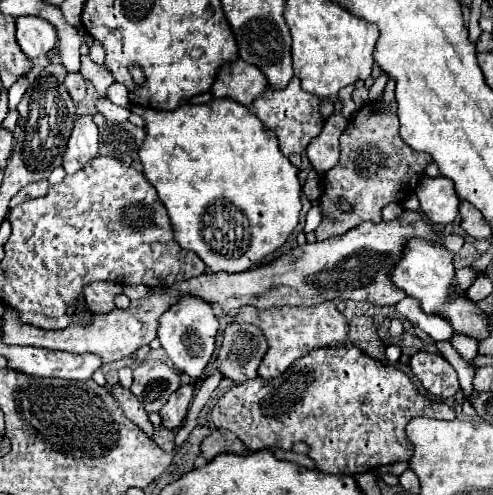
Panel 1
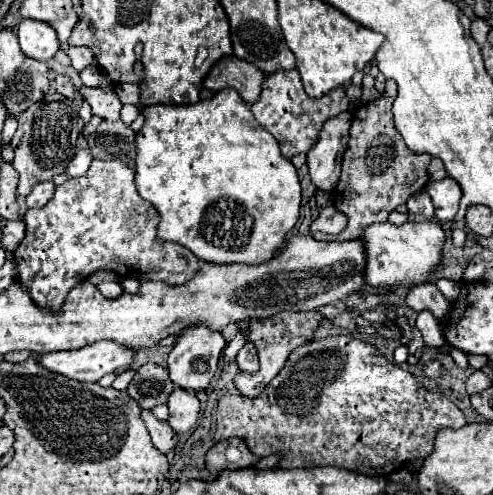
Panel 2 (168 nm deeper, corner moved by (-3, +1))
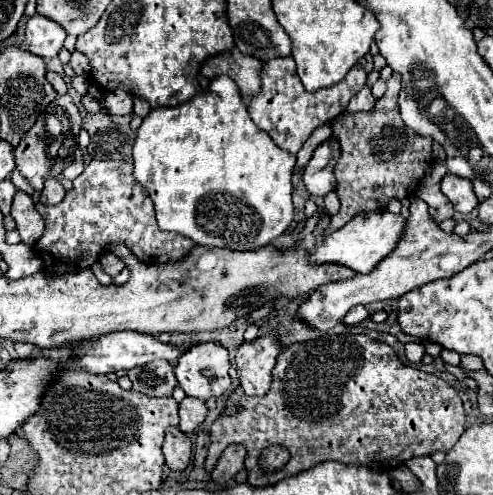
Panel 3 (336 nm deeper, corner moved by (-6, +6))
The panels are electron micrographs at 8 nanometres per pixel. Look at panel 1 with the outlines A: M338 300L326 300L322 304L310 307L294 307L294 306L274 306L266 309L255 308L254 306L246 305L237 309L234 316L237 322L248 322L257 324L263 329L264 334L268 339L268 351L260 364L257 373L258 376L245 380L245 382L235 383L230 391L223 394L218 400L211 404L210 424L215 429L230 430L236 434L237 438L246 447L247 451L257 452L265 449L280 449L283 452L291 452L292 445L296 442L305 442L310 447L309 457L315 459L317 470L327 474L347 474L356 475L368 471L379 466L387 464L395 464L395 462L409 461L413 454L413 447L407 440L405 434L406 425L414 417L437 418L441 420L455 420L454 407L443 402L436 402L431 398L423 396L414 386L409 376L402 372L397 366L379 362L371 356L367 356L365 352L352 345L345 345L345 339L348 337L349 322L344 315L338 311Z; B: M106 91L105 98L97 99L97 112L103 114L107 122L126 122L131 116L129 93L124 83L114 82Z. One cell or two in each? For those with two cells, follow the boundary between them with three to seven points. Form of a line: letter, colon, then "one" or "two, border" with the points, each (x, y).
A: two, border (343, 344), (318, 347), (306, 355), (301, 355), (275, 377), (265, 379), (258, 376)
B: two, border (105, 97), (117, 105), (128, 108)

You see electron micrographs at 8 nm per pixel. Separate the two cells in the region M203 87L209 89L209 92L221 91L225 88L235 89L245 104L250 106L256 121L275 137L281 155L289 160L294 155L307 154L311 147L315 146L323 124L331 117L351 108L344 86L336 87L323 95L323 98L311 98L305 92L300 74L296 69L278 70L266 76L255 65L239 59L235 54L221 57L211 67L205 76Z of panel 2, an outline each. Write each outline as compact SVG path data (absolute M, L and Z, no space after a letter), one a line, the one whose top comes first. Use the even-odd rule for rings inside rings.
M235 54L221 57L205 76L203 87L209 92L235 89L248 106L259 100L266 75L255 65Z
M296 69L278 70L265 77L259 100L250 105L250 109L261 127L275 137L281 155L291 160L294 155L307 154L315 146L325 122L351 108L345 90L344 86L336 87L323 98L311 98L305 92Z

